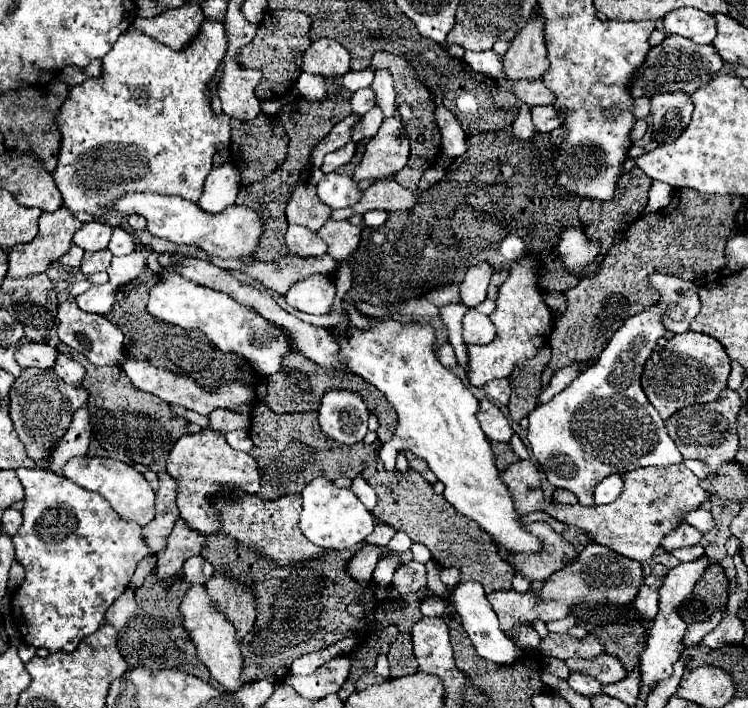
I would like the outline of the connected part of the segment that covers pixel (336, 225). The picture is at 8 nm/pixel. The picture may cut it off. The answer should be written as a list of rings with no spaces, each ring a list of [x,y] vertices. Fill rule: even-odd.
[[[328,221],[318,231],[318,237],[328,245],[328,255],[332,255],[336,261],[348,259],[360,243],[360,227],[352,225],[350,221]]]

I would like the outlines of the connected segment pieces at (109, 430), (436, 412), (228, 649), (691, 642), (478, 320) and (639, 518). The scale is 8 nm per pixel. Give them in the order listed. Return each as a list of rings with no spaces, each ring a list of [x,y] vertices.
[[[72,349],[70,353],[86,369],[82,385],[90,393],[86,407],[90,411],[92,433],[98,439],[98,443],[114,457],[122,457],[124,461],[136,465],[152,465],[162,455],[170,453],[178,437],[200,431],[198,425],[172,413],[160,397],[136,389],[120,367],[96,367],[90,365],[90,361],[82,357],[82,353],[74,353]]]
[[[342,313],[340,319],[344,327],[342,343],[338,327],[332,327],[332,331],[334,341],[340,345],[338,361],[342,361],[342,365],[346,365],[352,373],[364,377],[378,391],[382,391],[388,403],[398,413],[394,437],[392,441],[384,443],[378,453],[385,470],[390,473],[396,471],[396,457],[400,449],[412,451],[416,457],[424,459],[430,465],[432,473],[438,477],[438,481],[444,483],[446,501],[456,511],[476,521],[486,533],[490,533],[500,549],[504,547],[504,551],[512,553],[538,551],[540,549],[538,537],[522,529],[510,493],[498,477],[490,441],[482,433],[476,419],[478,399],[460,381],[460,377],[456,377],[450,371],[450,367],[458,365],[452,345],[444,343],[436,351],[434,349],[436,329],[430,323],[402,325],[396,319],[386,321],[380,321],[378,317],[366,319],[368,329],[356,331],[356,327],[350,323],[348,313]]]
[[[195,585],[190,591],[186,591],[184,601],[180,603],[180,613],[184,617],[184,629],[188,631],[194,645],[198,645],[198,659],[208,667],[212,677],[222,683],[226,689],[234,691],[242,687],[240,673],[242,673],[242,655],[240,655],[241,641],[236,639],[235,627],[221,616],[216,608],[212,608],[212,600],[208,599],[206,587]]]
[[[716,611],[708,621],[702,621],[702,623],[692,623],[692,625],[688,625],[688,629],[686,629],[686,635],[684,635],[684,647],[686,649],[692,649],[692,647],[698,647],[700,643],[702,643],[702,637],[706,635],[706,633],[710,633],[716,625],[718,625],[718,621],[722,619],[722,611]]]
[[[470,309],[464,315],[464,343],[466,345],[486,345],[496,337],[496,329],[490,317]]]
[[[680,463],[668,469],[666,467],[642,467],[642,469],[628,471],[624,475],[622,495],[610,505],[596,505],[590,509],[580,503],[576,505],[550,503],[546,505],[544,511],[556,521],[590,531],[594,535],[594,541],[610,547],[612,551],[653,566],[656,574],[661,577],[666,572],[666,568],[655,568],[657,565],[653,561],[654,549],[660,545],[662,537],[670,529],[682,523],[682,515],[686,511],[700,507],[704,501],[708,501],[708,493],[700,485],[700,479],[686,465]]]

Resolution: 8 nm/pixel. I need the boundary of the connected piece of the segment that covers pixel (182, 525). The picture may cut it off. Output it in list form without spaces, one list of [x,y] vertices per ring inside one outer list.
[[[178,519],[170,537],[166,553],[158,553],[158,567],[156,567],[156,579],[164,579],[168,575],[174,575],[182,569],[184,561],[200,555],[206,547],[206,535],[194,531],[184,519]]]

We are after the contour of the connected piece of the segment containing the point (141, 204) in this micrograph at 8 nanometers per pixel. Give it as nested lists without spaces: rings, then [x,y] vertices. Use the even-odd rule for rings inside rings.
[[[130,193],[122,197],[120,201],[116,201],[110,209],[144,215],[148,221],[146,231],[152,236],[178,245],[198,247],[204,253],[208,253],[208,257],[220,257],[220,259],[238,259],[238,261],[252,259],[252,253],[258,247],[258,241],[264,229],[262,217],[258,217],[254,209],[248,209],[246,205],[236,205],[236,203],[226,207],[220,213],[208,213],[198,203],[182,199],[182,197],[168,197],[168,195],[156,195],[156,193]],[[164,233],[174,233],[174,235],[170,237]]]

